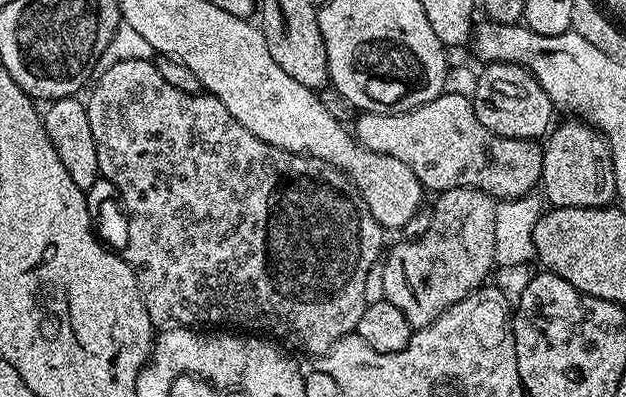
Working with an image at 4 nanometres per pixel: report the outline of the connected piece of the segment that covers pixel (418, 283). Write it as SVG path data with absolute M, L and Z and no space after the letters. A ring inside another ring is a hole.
M452 188L440 193L436 200L427 232L417 240L402 239L383 260L385 299L403 310L403 318L415 330L435 322L455 302L476 292L495 268L498 201L474 188Z

